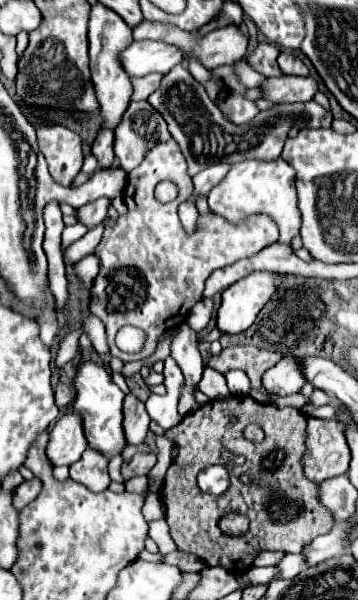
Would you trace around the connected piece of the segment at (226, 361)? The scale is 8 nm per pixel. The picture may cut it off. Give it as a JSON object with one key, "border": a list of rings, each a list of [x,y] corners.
{"border":[[[231,345],[227,349],[223,349],[219,355],[213,355],[209,359],[209,367],[217,369],[219,373],[227,373],[231,369],[241,369],[247,373],[249,381],[251,381],[251,391],[249,395],[259,401],[259,403],[269,403],[273,401],[277,407],[285,407],[285,405],[293,405],[297,409],[301,409],[309,399],[303,393],[293,393],[287,397],[279,397],[269,393],[263,387],[263,373],[267,369],[271,369],[283,355],[275,353],[275,351],[265,351],[265,349],[257,349],[255,345]]]}

